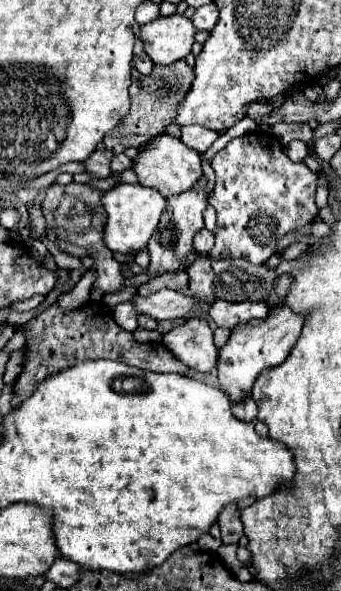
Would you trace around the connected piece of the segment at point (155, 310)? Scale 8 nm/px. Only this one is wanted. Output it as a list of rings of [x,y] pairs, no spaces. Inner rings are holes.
[[[167,288],[155,292],[151,296],[133,294],[131,302],[133,302],[137,314],[153,316],[157,322],[183,318],[189,314],[189,310],[193,310],[197,306],[197,300],[193,300],[191,296],[187,296],[183,292],[167,290]]]

